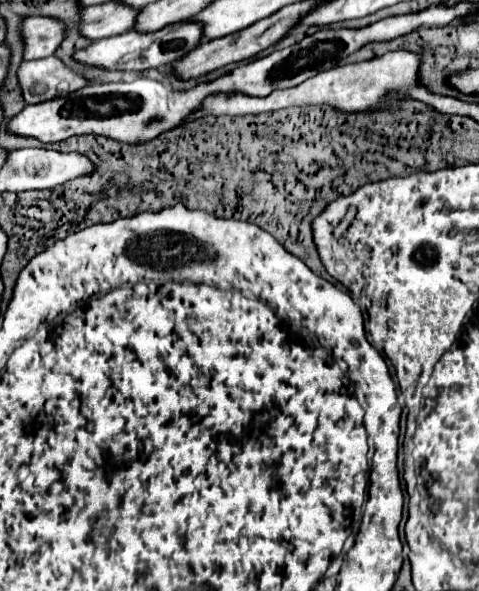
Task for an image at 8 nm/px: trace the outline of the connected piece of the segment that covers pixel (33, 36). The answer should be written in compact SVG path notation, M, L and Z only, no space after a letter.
M26 17L22 23L22 33L26 39L24 59L48 57L66 37L66 23L52 17Z

